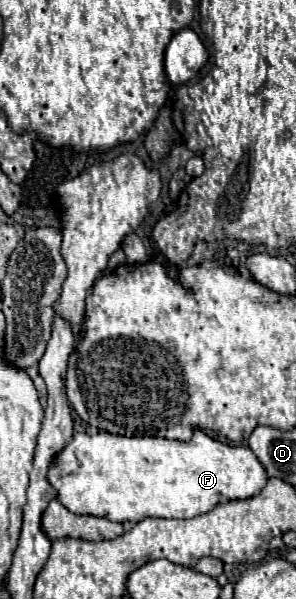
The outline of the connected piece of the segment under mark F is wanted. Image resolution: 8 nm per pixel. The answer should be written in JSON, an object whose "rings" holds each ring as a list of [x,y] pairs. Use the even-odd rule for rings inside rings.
{"rings":[[[100,431],[96,435],[76,433],[72,437],[72,443],[68,443],[62,451],[58,451],[58,455],[54,455],[46,479],[54,487],[58,503],[62,503],[74,515],[110,515],[110,521],[116,523],[138,523],[146,517],[190,519],[208,513],[218,503],[254,497],[268,481],[264,467],[248,447],[214,441],[202,431],[194,431],[194,437],[190,441],[170,441],[162,437],[122,437],[106,431]]]}

